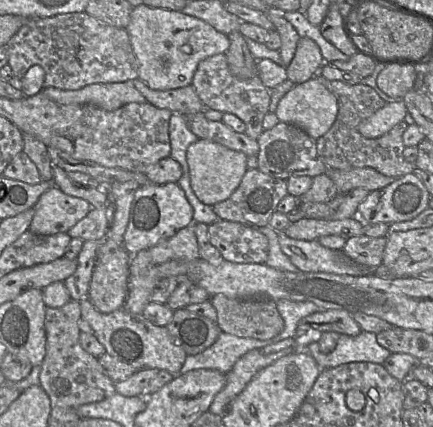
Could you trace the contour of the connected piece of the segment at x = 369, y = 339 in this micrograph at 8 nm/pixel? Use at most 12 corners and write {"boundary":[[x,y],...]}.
{"boundary":[[340,334],[328,354],[306,349],[321,370],[350,362],[383,364],[391,352],[376,334]]}

